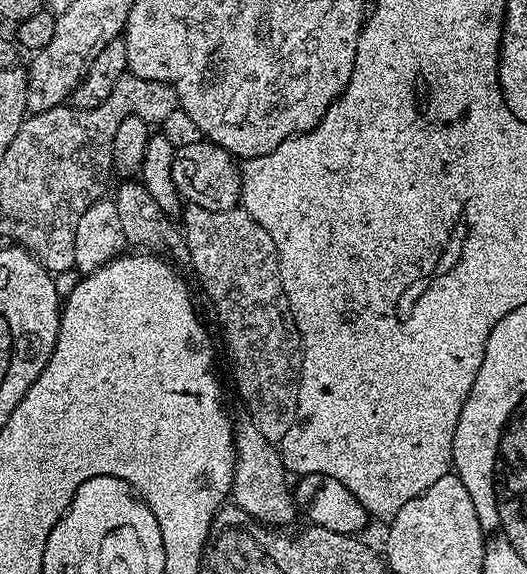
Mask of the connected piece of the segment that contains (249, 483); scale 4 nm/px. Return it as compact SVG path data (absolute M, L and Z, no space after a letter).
M252 421L244 422L238 422L233 433L233 449L237 452L237 459L233 462L232 502L237 502L234 503L236 510L247 513L258 523L273 529L288 528L288 523L298 517L299 510L294 502L290 476L285 470L281 452L267 441L267 437L263 437L263 433L259 433Z

